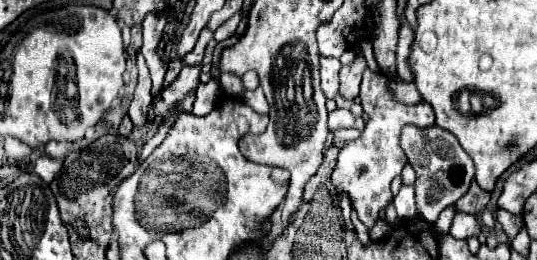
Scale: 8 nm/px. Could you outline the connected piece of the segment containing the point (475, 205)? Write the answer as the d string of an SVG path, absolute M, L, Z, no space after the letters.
M473 181L471 183L471 189L455 203L455 209L457 213L469 213L469 215L477 215L485 209L485 205L489 203L489 193L479 189L479 185Z

